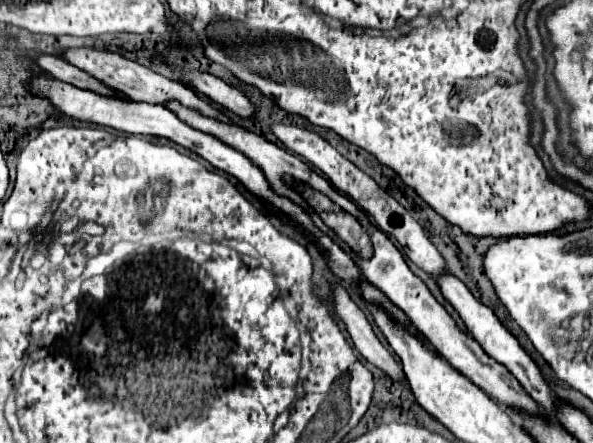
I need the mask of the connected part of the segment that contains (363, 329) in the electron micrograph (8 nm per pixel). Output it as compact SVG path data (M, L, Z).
M335 286L335 312L345 322L355 348L367 358L367 362L385 370L395 380L405 380L401 366L393 360L393 356L387 352L387 348L377 340L365 314L349 298L349 294L343 286Z

